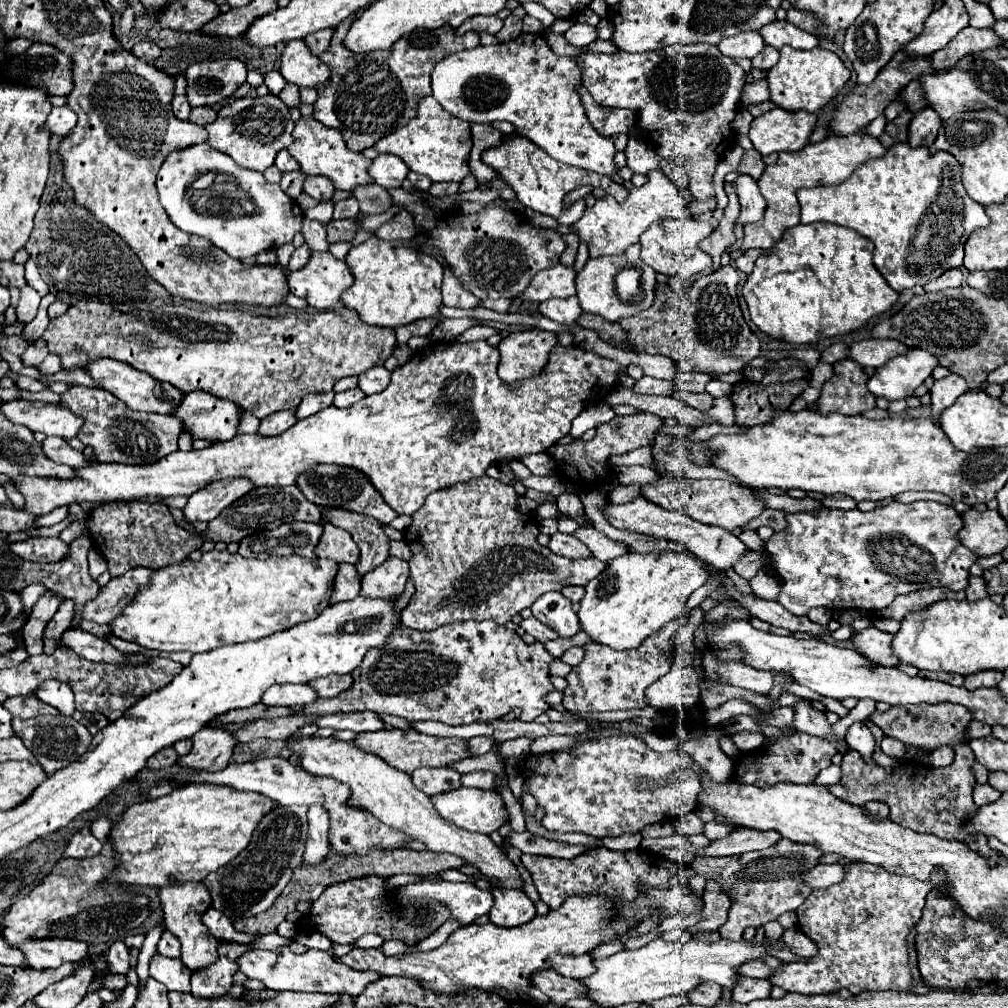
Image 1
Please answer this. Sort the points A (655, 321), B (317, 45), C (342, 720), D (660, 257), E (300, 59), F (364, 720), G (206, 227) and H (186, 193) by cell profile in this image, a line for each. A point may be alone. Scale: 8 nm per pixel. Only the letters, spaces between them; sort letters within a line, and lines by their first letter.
A
B
C F
D
E
G H

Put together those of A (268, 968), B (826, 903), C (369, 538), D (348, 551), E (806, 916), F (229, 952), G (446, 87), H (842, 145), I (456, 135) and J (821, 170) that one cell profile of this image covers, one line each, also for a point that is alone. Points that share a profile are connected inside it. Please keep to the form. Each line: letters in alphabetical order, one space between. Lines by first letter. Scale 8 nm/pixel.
A
B E
C
D
F
G
H J
I

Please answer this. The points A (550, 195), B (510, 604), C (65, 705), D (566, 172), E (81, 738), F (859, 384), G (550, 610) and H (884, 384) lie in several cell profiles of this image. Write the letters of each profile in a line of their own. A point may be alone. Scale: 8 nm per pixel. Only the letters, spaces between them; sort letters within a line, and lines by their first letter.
A D
B
C
E
F
G
H

